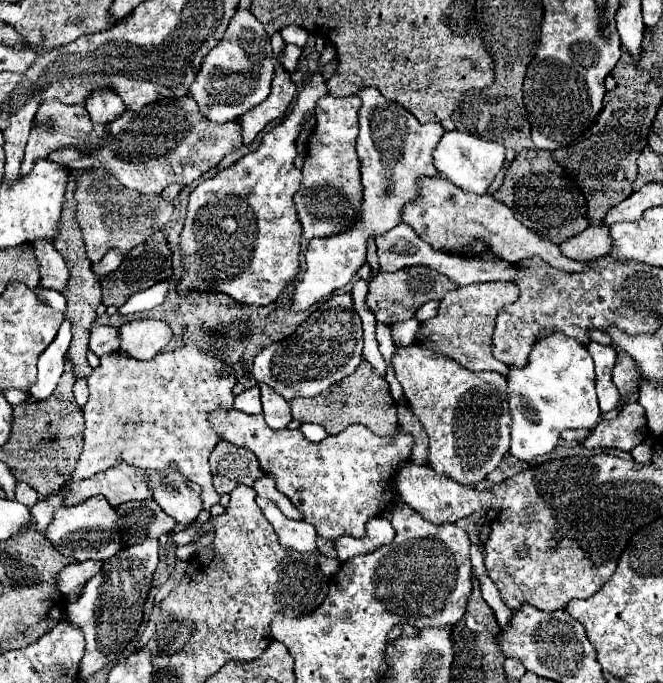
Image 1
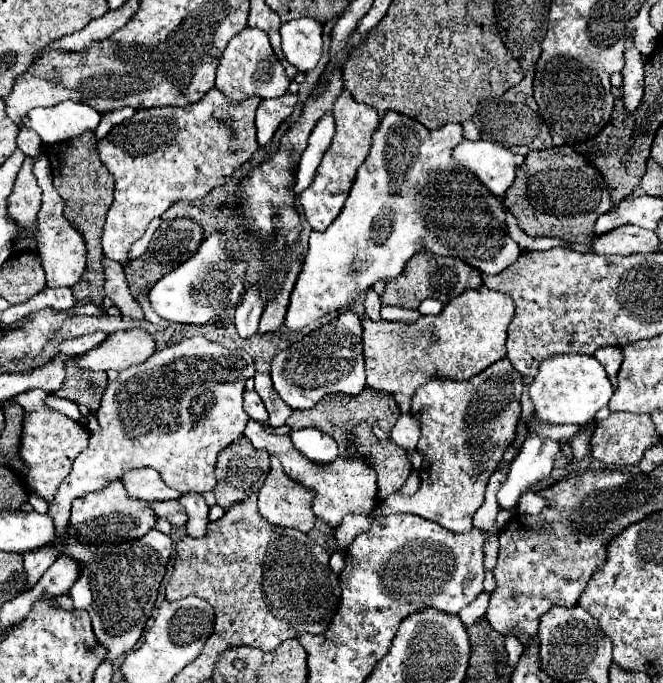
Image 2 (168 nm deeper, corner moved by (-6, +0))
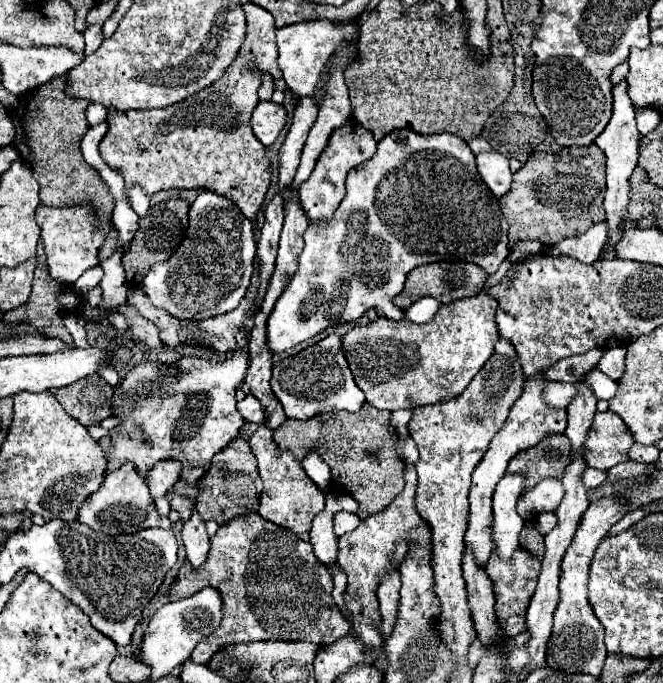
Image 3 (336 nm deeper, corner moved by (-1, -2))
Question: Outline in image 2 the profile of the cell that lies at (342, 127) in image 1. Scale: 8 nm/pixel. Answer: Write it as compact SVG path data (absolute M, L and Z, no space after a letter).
M345 90L335 100L333 116L335 116L335 136L333 136L333 142L331 142L329 150L325 152L325 156L323 156L323 160L321 160L317 172L315 172L315 178L313 178L311 186L307 186L301 192L301 196L299 196L301 206L305 210L307 222L311 224L313 230L319 230L319 232L327 230L327 226L343 210L343 204L345 204L345 200L349 196L349 190L351 190L351 186L355 182L357 168L363 164L363 160L369 154L371 134L379 126L379 114L371 106L355 102L351 98L351 94L345 92Z

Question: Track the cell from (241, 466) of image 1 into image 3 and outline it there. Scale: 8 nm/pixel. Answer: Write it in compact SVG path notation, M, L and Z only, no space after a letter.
M242 438L230 442L224 450L220 450L212 458L212 466L204 474L202 482L204 482L204 492L200 492L196 498L196 512L202 516L204 522L214 520L218 524L226 524L232 518L258 510L260 494L262 494L262 480L258 474L254 454L250 452L248 442Z

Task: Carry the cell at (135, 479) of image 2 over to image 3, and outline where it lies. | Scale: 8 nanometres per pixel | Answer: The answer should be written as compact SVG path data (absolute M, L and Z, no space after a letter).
M166 458L166 460L160 460L148 474L146 478L146 484L152 492L154 498L160 498L160 496L166 496L172 486L176 484L176 480L180 478L182 474L182 462L176 460L176 458Z

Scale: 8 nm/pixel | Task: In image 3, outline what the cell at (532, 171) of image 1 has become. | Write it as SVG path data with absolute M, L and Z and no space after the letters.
M596 144L562 148L556 154L536 152L514 174L512 188L500 198L500 208L508 220L508 246L522 240L538 240L554 246L564 238L580 236L590 226L604 220L602 200L606 190L606 158Z

